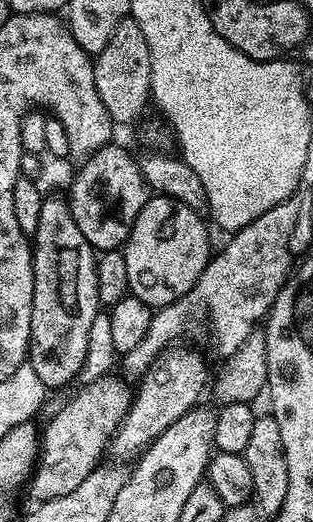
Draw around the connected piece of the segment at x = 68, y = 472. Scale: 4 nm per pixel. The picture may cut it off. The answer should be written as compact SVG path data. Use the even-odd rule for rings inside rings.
M115 375L97 378L79 389L46 423L45 429L43 425L37 467L27 482L27 490L34 497L34 502L59 499L75 491L75 487L79 487L79 483L83 483L83 479L87 479L87 475L91 475L91 471L102 464L109 441L115 435L123 415L127 415L129 410L131 389Z

